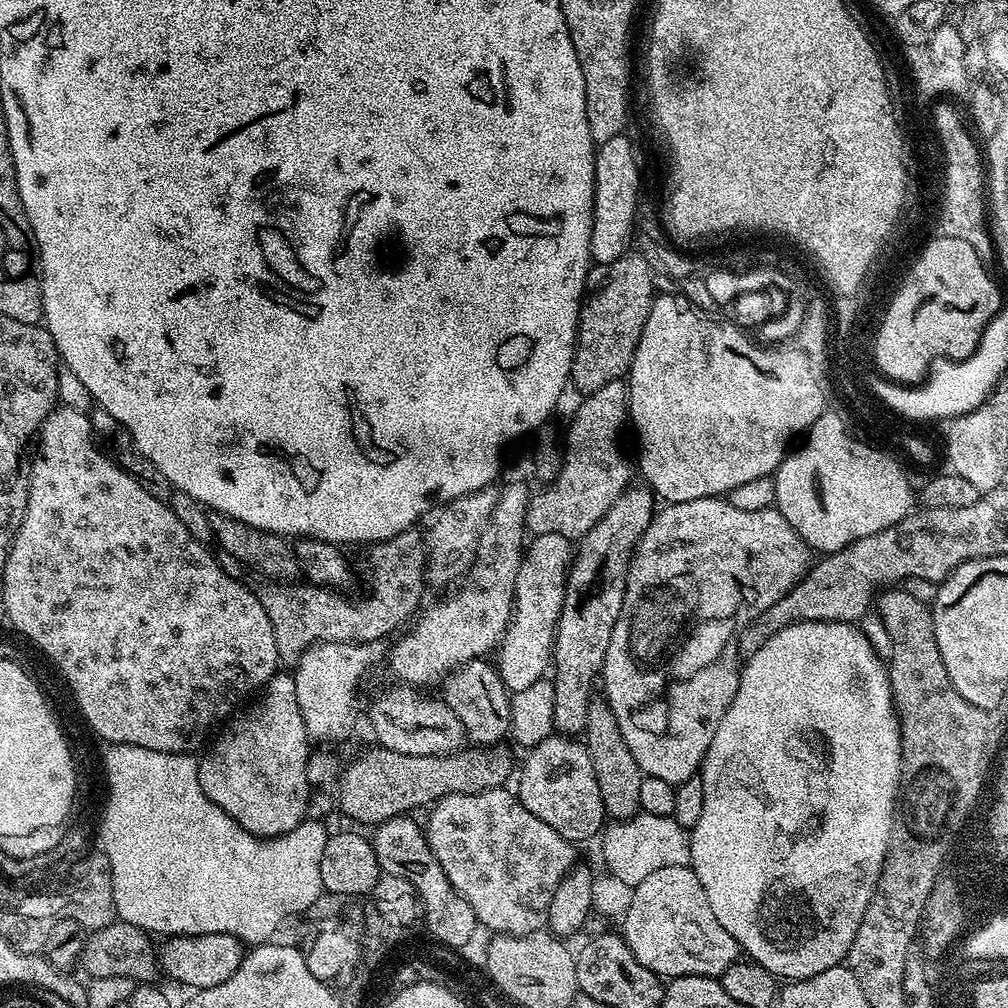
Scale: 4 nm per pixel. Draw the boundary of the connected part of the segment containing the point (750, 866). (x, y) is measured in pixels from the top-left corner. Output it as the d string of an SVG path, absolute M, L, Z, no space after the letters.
M806 620L779 630L756 654L743 661L738 690L726 714L722 714L722 722L718 722L718 734L714 734L714 742L710 742L698 773L705 790L705 804L700 819L690 830L690 866L698 874L698 882L702 882L702 890L706 890L706 898L710 898L710 906L719 924L740 943L741 953L784 982L806 980L814 974L822 974L822 970L830 970L847 957L854 934L858 934L858 926L876 889L892 837L904 750L888 668L885 661L883 664L876 657L876 652L877 649L855 623Z

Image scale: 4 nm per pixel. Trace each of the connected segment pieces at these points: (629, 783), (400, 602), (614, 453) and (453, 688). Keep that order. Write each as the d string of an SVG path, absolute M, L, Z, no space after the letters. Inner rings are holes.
M593 699L588 705L582 743L590 754L594 778L598 778L598 790L605 813L613 821L628 820L637 815L640 812L639 795L646 773L641 764L634 762L634 754L630 754L630 746L626 746L626 738L622 738L618 730L618 718L614 718L610 706L603 699Z
M409 530L389 540L383 540L381 544L371 545L367 552L368 588L372 593L365 600L347 600L339 591L307 582L261 583L258 595L262 602L262 610L266 610L270 626L274 626L274 642L285 665L287 663L289 666L295 665L305 650L314 644L369 644L371 640L388 638L391 632L399 633L413 619L412 611L416 607L417 609L421 607L420 599L424 596L424 588L426 589L425 537L421 533L419 536L416 530Z
M623 379L606 382L602 390L584 396L572 416L572 425L568 428L568 437L562 440L562 459L558 478L551 484L541 487L529 502L525 522L527 531L533 537L542 534L560 534L571 542L579 541L614 506L614 502L633 483L634 468L628 465L624 452L620 449L620 431L626 428L628 415L628 386Z
M481 658L464 664L454 672L449 672L443 681L442 699L445 704L458 714L462 722L465 737L476 746L496 746L503 736L512 730L512 697L507 686L503 684L497 669L487 659Z

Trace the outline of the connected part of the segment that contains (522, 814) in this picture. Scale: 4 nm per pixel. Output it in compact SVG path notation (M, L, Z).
M502 787L491 788L485 792L475 792L474 794L444 796L431 805L430 811L427 813L427 815L429 814L428 824L423 825L423 830L425 838L428 839L430 850L434 852L434 858L438 858L438 866L442 866L446 878L450 878L450 886L454 886L454 890L458 890L458 894L462 894L462 898L466 898L466 902L470 902L470 910L474 910L477 921L488 927L493 934L523 936L533 927L532 919L539 912L540 915L547 913L548 903L554 898L554 890L558 890L562 878L574 867L578 857L576 857L575 850L572 849L575 848L573 841L562 838L562 834L558 834L558 830L546 826L546 822L542 822L542 818L534 818L534 814L530 814L530 810L526 810L526 806L520 801L519 795L515 791L508 791L507 787Z

